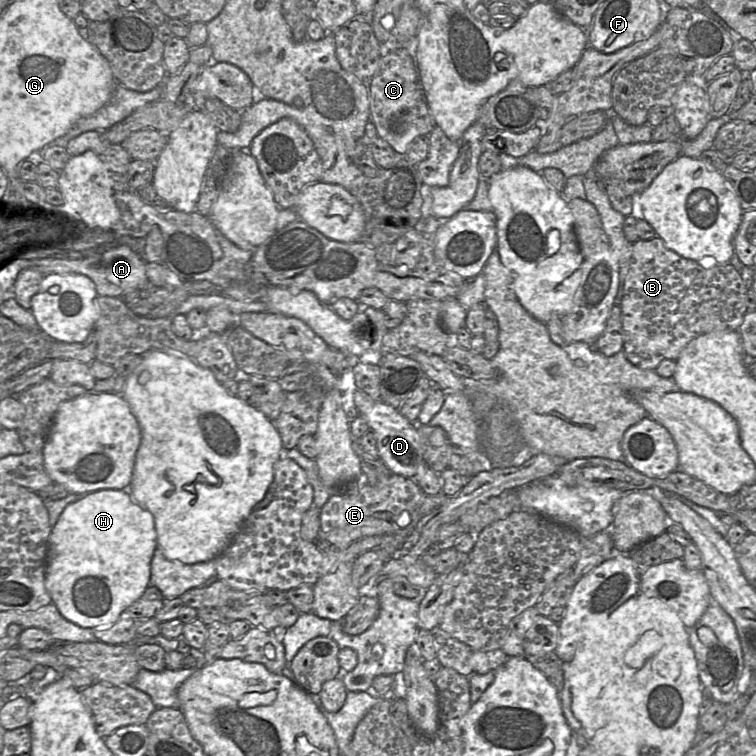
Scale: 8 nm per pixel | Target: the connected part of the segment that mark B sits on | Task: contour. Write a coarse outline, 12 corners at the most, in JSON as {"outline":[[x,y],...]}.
{"outline":[[657,236],[633,244],[623,351],[653,370],[738,331],[747,288]]}

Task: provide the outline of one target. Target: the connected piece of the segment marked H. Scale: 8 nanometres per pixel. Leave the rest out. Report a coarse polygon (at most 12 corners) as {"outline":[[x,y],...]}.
{"outline":[[83,494],[49,537],[68,621],[112,626],[150,585],[153,515]]}

